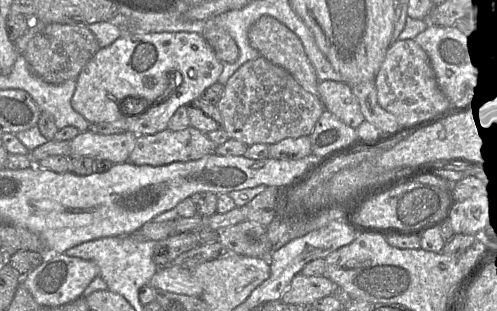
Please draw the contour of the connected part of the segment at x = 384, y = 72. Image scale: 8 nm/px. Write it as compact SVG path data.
M397 39L387 50L385 59L375 78L378 100L380 105L396 116L401 125L400 132L409 131L415 127L428 124L437 115L441 115L451 107L450 100L441 91L435 72L431 66L427 53L419 46L414 39Z

